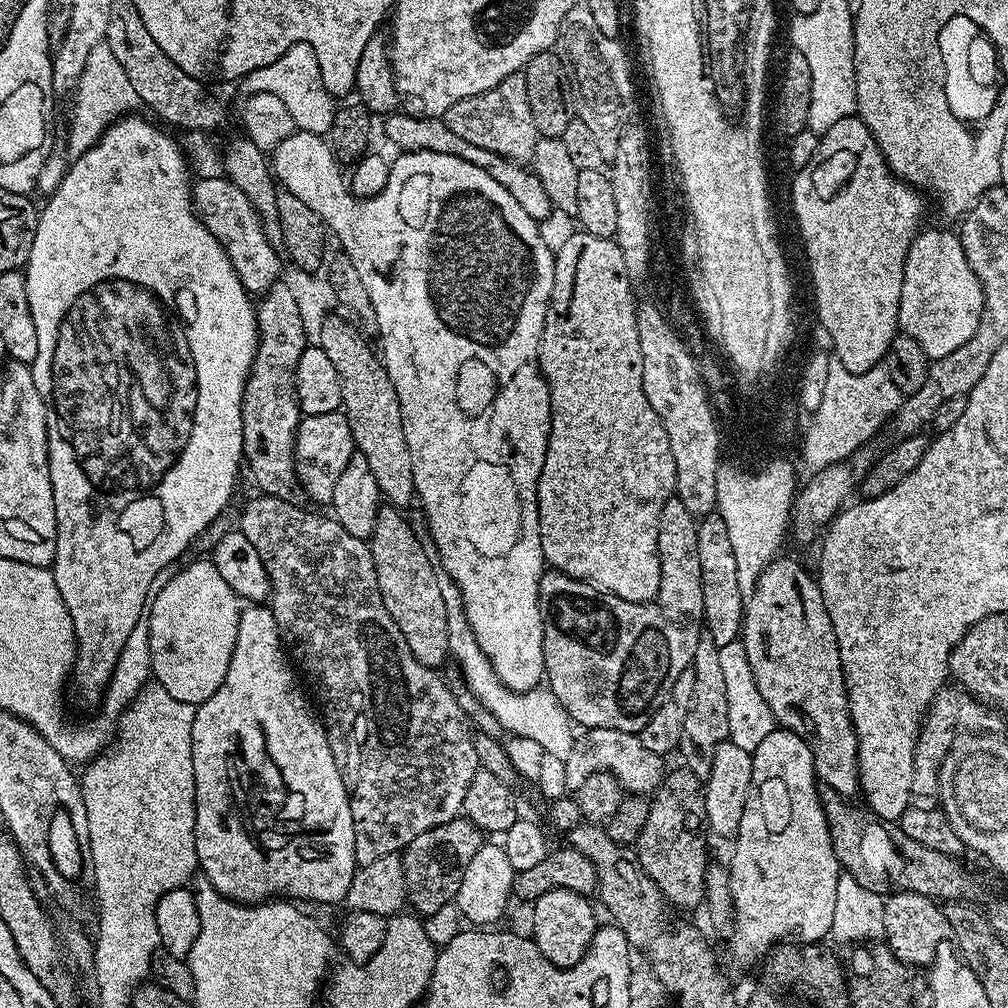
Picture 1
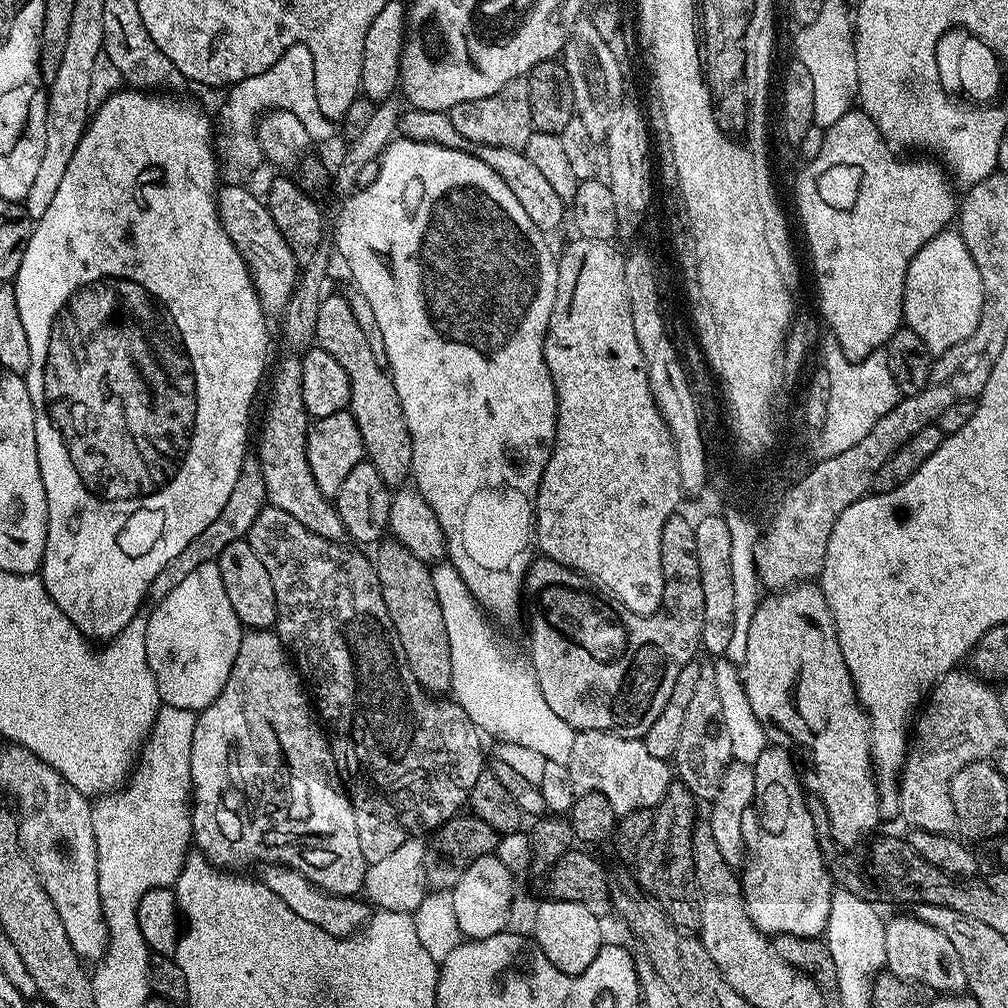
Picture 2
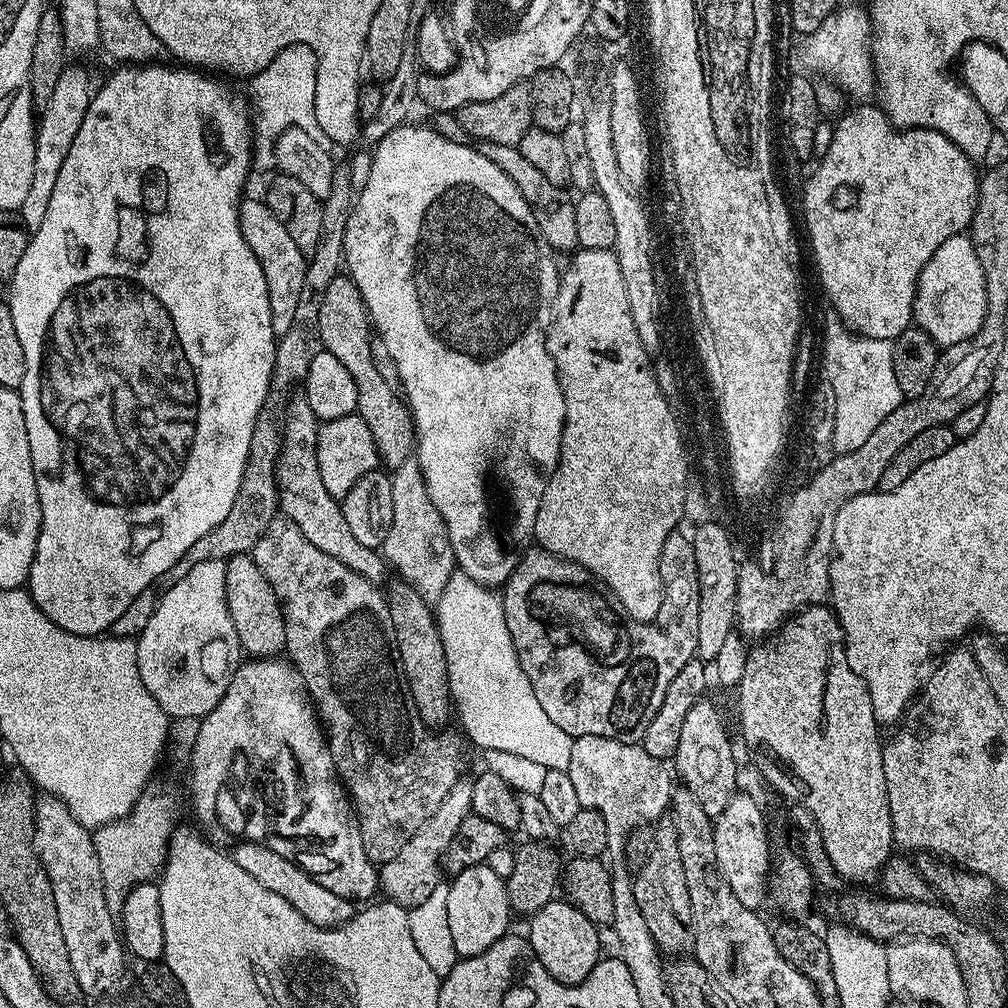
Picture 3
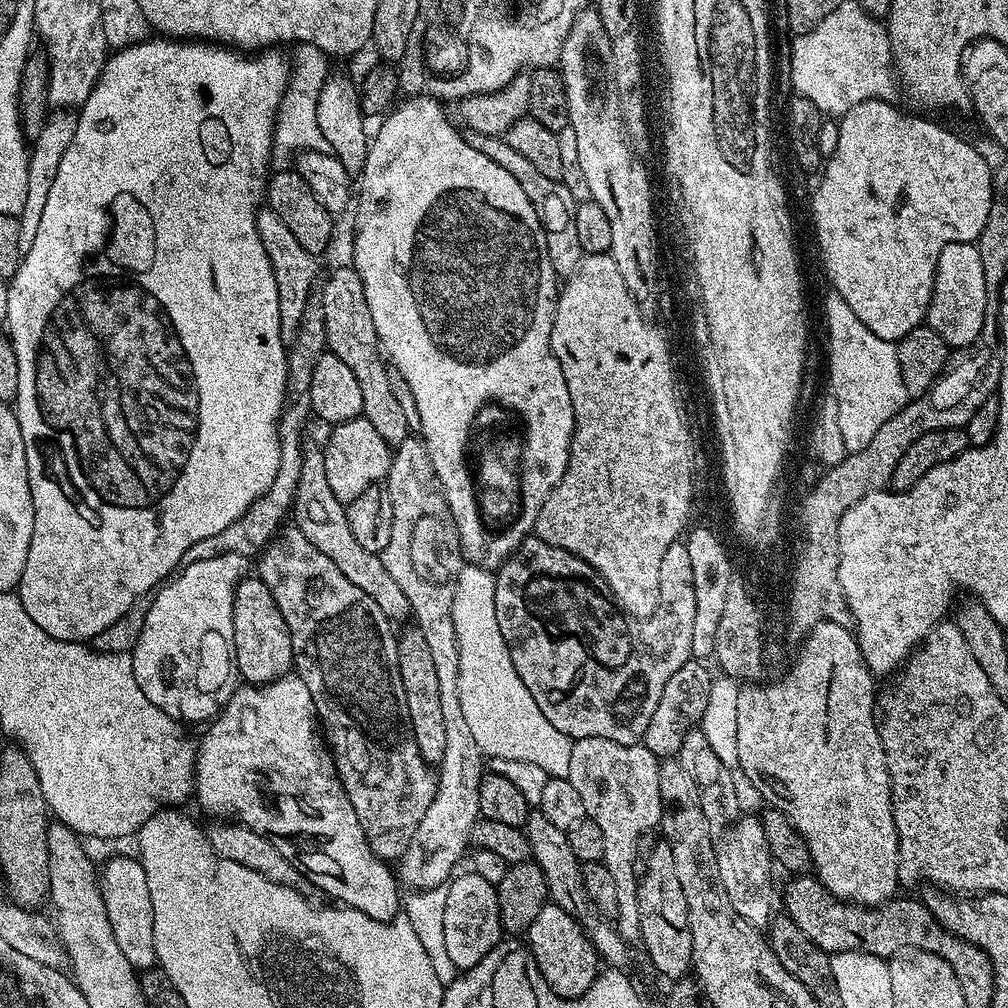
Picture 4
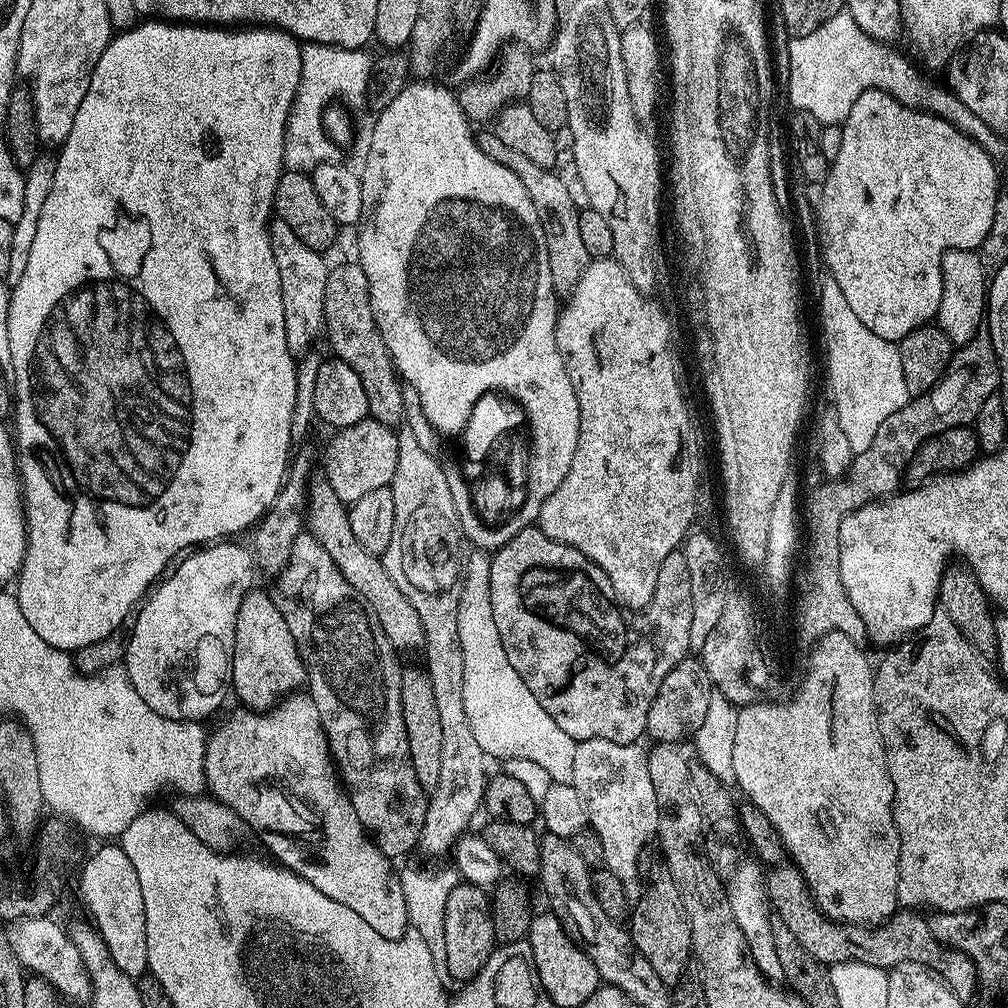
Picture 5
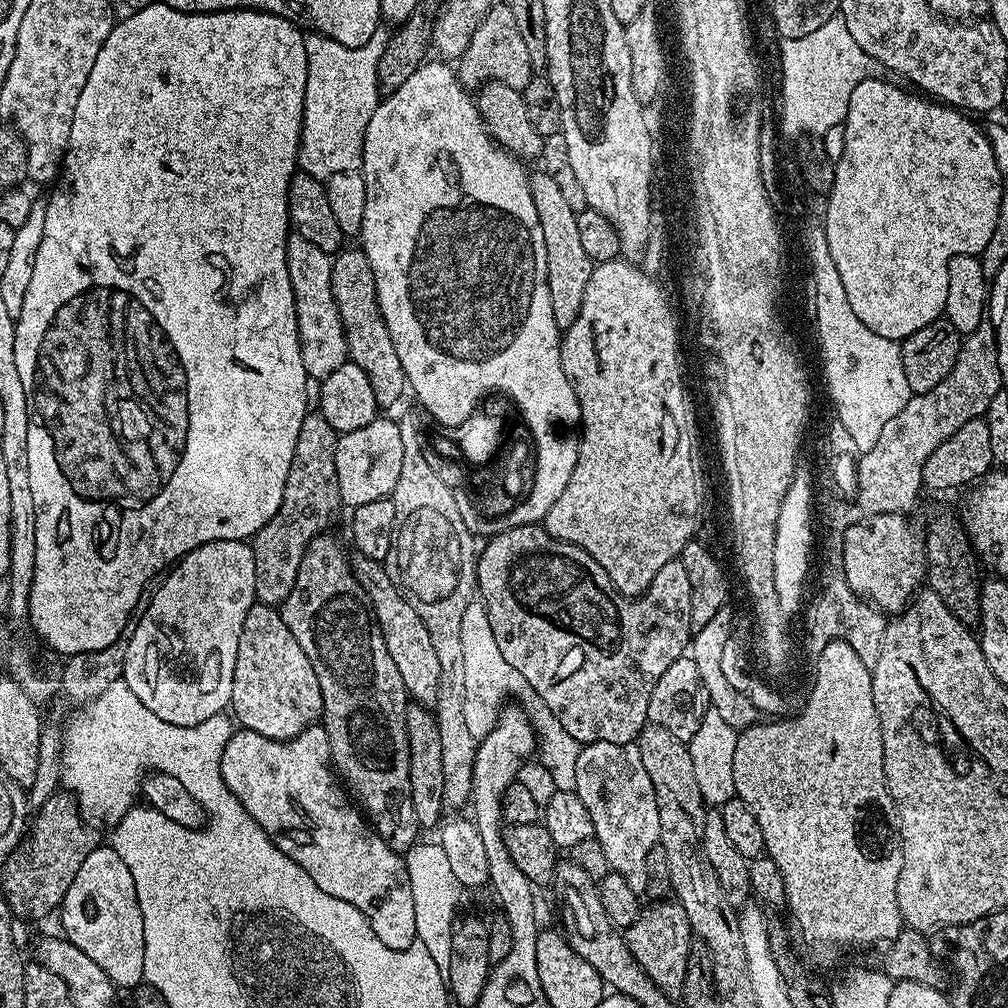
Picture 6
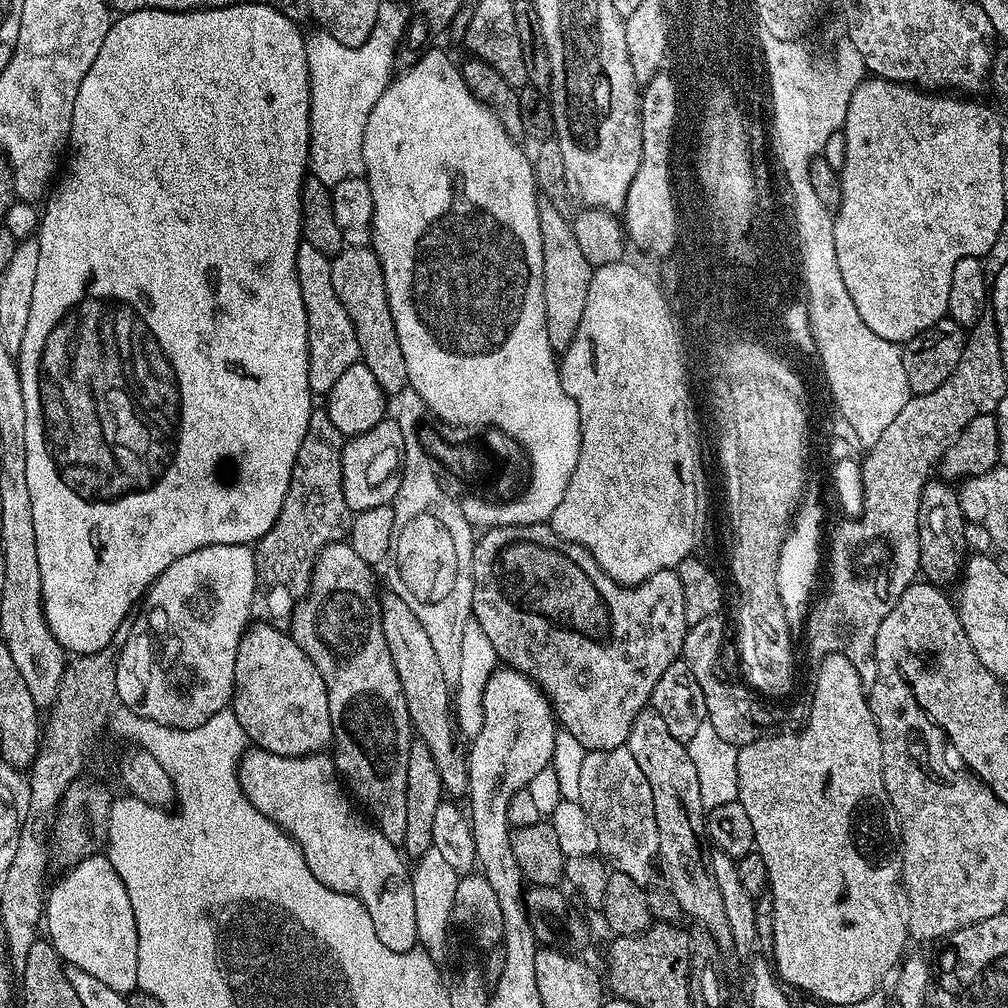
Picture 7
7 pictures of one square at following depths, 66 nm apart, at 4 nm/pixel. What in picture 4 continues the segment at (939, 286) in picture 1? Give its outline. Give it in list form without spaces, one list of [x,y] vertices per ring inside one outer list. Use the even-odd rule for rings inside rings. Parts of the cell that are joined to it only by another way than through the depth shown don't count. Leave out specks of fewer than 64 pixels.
[[[975,243],[951,244],[938,254],[936,277],[926,317],[927,327],[933,328],[946,341],[949,349],[965,348],[979,338],[986,327],[988,316],[986,274],[982,270],[980,249]]]

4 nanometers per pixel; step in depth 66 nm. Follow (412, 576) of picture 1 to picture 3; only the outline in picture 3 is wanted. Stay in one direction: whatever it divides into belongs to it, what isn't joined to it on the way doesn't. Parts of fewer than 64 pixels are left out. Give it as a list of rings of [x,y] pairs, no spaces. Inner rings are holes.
[[[395,582],[386,588],[390,622],[394,622],[396,649],[400,655],[400,665],[408,679],[408,685],[414,698],[414,706],[422,722],[433,730],[440,730],[454,712],[448,691],[448,667],[444,643],[436,626],[433,609],[429,601],[418,594],[410,584]]]

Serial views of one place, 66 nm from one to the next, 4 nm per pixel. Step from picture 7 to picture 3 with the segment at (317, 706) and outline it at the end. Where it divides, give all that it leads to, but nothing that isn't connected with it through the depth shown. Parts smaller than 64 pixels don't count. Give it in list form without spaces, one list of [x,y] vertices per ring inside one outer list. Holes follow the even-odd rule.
[[[251,555],[232,556],[224,566],[226,570],[226,606],[230,610],[230,622],[238,630],[240,647],[252,658],[276,658],[285,651],[286,626],[280,609],[280,599],[274,594],[274,586],[266,582],[266,574],[258,570]]]

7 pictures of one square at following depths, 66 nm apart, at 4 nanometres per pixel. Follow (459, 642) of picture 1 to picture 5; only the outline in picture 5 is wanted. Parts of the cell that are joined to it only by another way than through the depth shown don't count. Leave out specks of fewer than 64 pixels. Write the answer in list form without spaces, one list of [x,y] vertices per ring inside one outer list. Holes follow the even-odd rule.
[[[473,549],[465,564],[462,596],[458,606],[458,633],[461,639],[463,659],[463,701],[466,717],[474,732],[475,741],[484,754],[498,760],[529,758],[538,766],[549,772],[553,783],[571,784],[574,776],[574,755],[577,741],[558,722],[552,719],[556,728],[554,736],[542,738],[542,746],[515,746],[516,724],[520,724],[520,712],[532,712],[536,708],[538,698],[530,694],[530,686],[522,682],[518,670],[510,666],[510,658],[506,658],[506,650],[502,650],[502,638],[498,638],[498,630],[494,626],[494,614],[490,603],[490,560],[491,555],[485,549]]]

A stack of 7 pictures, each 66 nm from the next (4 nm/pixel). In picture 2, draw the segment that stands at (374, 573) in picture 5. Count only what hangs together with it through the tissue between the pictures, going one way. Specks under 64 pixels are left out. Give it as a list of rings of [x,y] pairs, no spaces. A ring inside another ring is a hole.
[[[288,360],[284,368],[280,368],[272,376],[272,393],[268,396],[268,409],[264,412],[264,425],[260,428],[260,469],[268,495],[267,503],[278,510],[286,510],[290,518],[298,518],[302,526],[314,534],[318,534],[327,540],[337,542],[345,539],[346,533],[342,526],[342,518],[336,512],[336,505],[329,497],[318,490],[318,482],[314,482],[314,474],[310,474],[310,462],[308,461],[308,430],[310,417],[306,410],[306,402],[302,402],[302,374],[300,373],[300,360]]]

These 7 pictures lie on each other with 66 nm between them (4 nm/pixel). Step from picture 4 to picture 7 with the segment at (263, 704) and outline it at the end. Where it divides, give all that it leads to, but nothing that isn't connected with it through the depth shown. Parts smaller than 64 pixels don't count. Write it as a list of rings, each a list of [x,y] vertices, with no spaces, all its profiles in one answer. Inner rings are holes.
[[[253,747],[245,751],[238,771],[242,790],[254,810],[266,814],[300,847],[314,878],[330,886],[330,890],[358,898],[366,906],[366,914],[370,914],[370,922],[374,922],[374,930],[386,950],[413,951],[418,944],[418,922],[414,922],[414,886],[409,865],[404,865],[401,849],[391,844],[375,823],[352,809],[353,801],[342,787],[333,757],[279,756]]]

